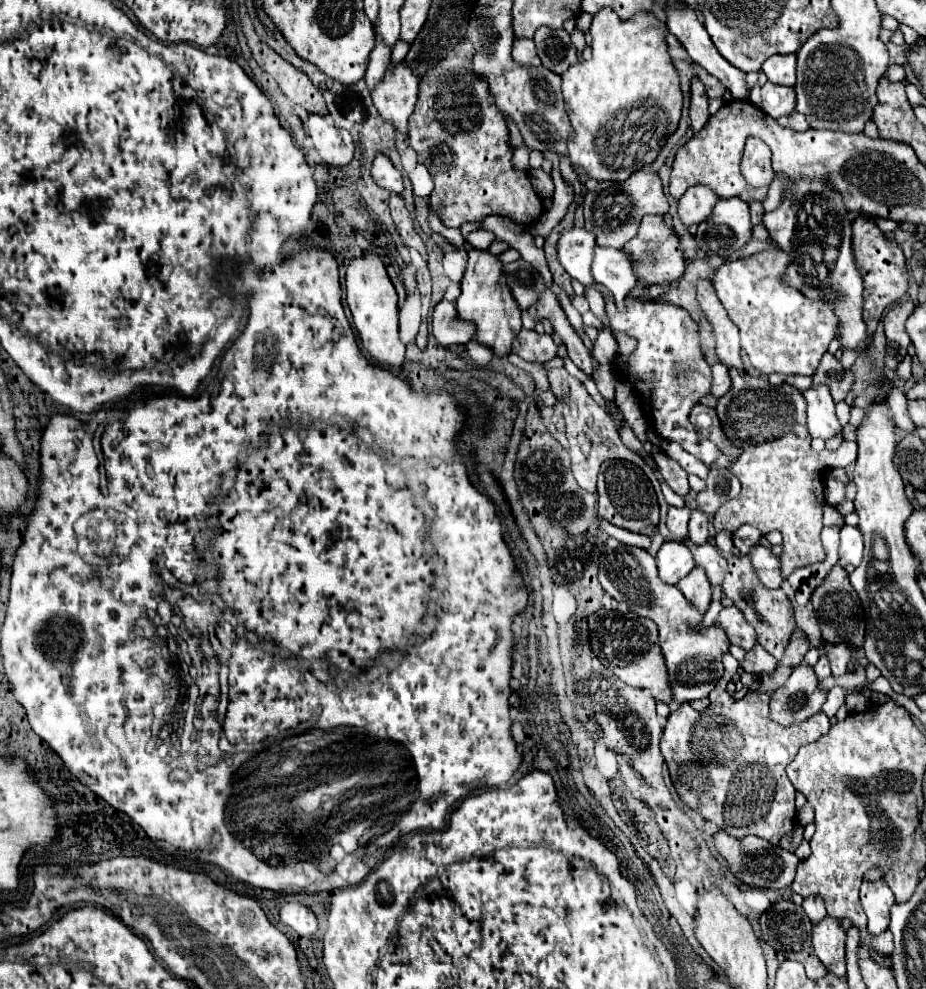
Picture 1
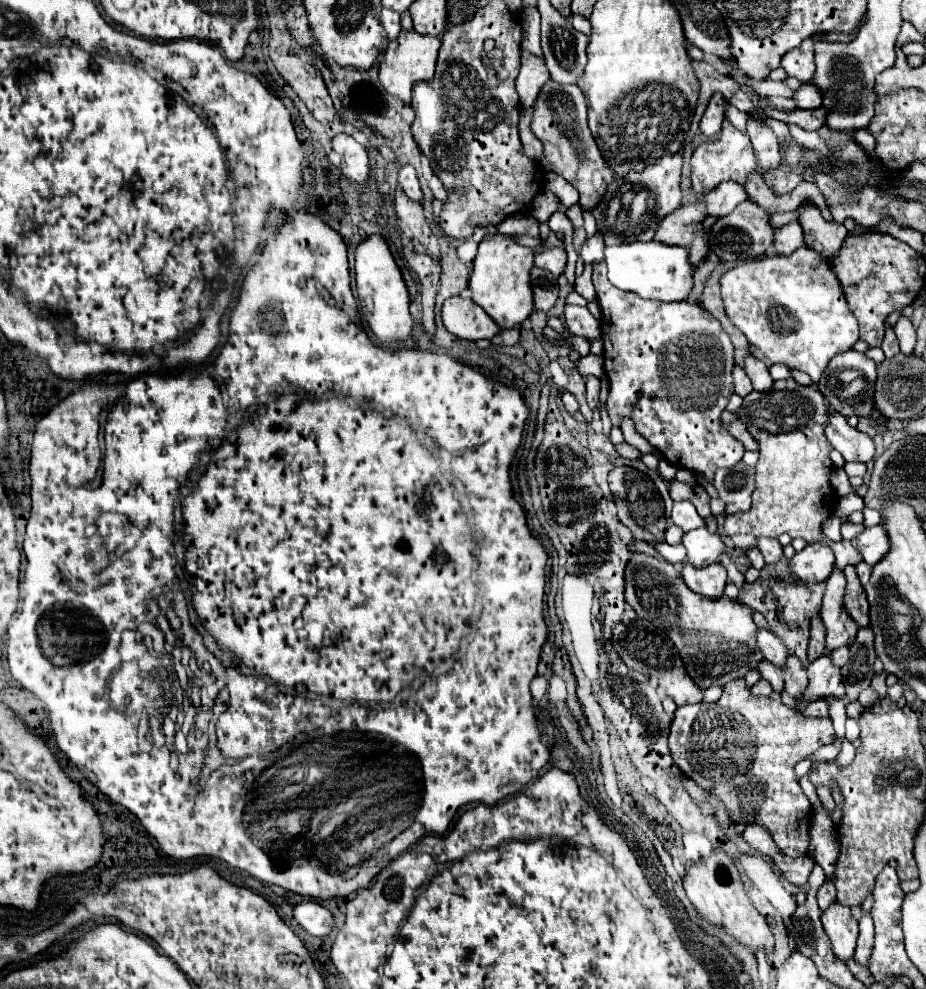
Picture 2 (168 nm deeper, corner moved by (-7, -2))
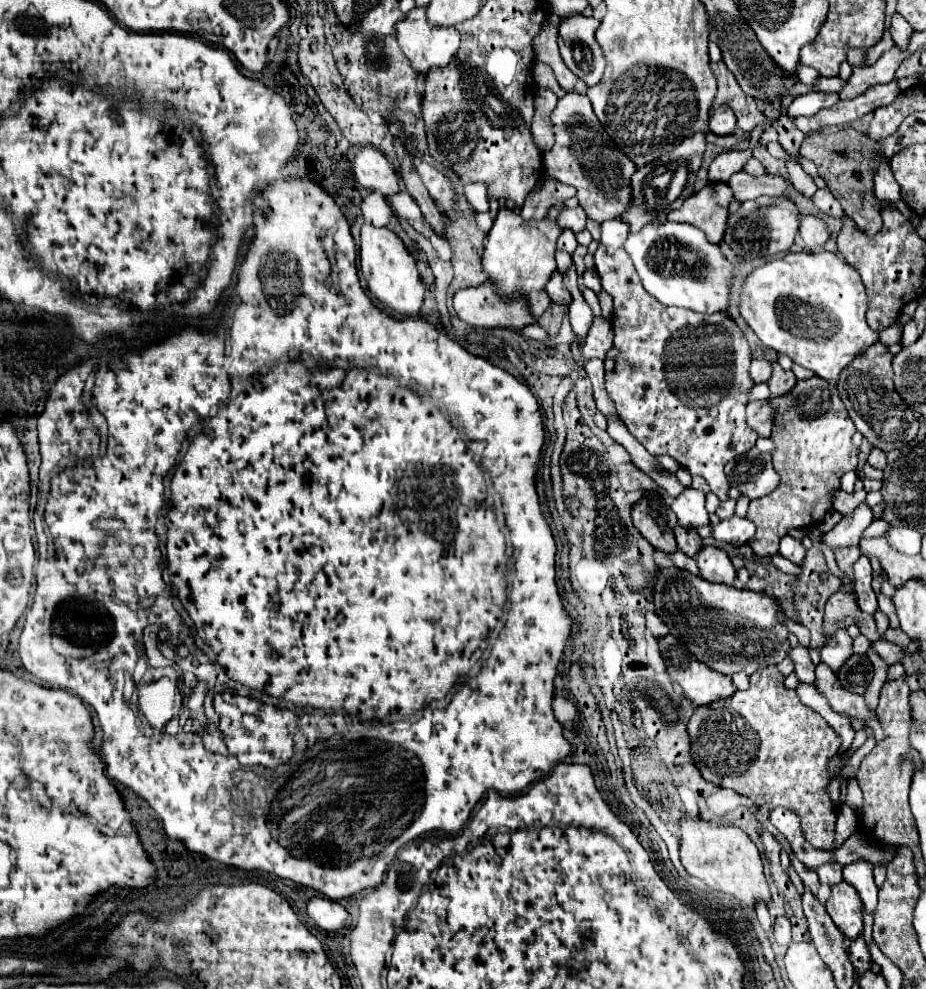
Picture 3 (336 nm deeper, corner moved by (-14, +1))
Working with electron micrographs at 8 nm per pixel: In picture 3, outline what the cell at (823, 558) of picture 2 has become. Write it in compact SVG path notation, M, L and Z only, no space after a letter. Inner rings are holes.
M860 503L850 515L844 515L844 519L828 531L822 539L828 547L836 549L840 545L858 545L864 529L874 521L874 511L868 503Z

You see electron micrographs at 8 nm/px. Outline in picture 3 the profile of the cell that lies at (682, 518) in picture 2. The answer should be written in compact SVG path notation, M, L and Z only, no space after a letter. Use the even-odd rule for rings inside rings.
M686 489L682 495L678 495L672 501L670 509L676 513L678 523L682 527L702 527L702 525L710 525L704 501L706 501L706 493L696 489Z

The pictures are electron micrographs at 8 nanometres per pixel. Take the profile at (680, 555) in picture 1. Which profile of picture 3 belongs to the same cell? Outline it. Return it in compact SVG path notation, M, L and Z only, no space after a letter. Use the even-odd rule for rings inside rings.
M732 515L730 519L724 519L720 521L718 525L712 527L714 529L714 537L716 539L722 539L722 541L728 541L732 545L744 545L748 543L754 533L756 533L756 525L746 519L746 517L738 517L738 515Z

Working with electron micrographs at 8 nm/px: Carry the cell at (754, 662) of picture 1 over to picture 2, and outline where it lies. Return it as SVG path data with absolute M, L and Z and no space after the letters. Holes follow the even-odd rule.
M789 656L785 660L785 664L781 666L781 672L783 672L783 678L785 678L785 690L791 694L791 696L801 696L801 692L805 690L805 684L807 684L807 672L805 672L805 666Z

